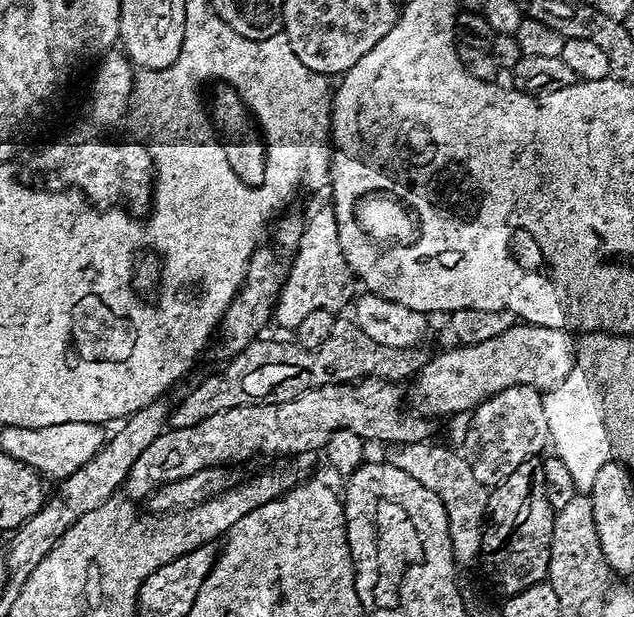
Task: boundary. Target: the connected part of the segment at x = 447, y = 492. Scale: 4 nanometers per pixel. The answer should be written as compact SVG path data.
M434 440L414 441L408 445L396 448L396 453L389 457L389 464L397 467L401 471L405 471L409 475L413 475L413 479L417 479L417 483L421 483L421 487L429 487L429 491L437 500L443 504L443 510L447 513L447 526L451 532L451 548L460 559L467 559L475 553L475 524L479 521L479 508L483 505L483 496L489 493L488 486L481 483L481 479L477 479L477 475L473 475L473 471L469 467L467 458L462 452L446 449L443 445L434 445Z

